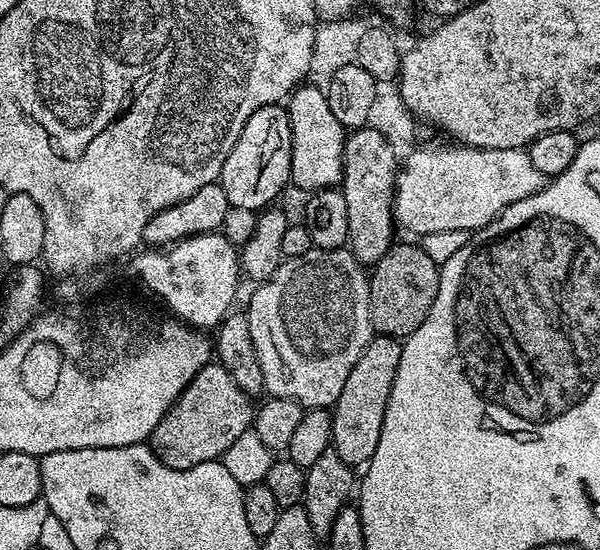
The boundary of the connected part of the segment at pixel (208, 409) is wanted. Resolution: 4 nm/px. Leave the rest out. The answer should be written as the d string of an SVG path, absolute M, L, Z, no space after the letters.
M210 362L194 374L194 378L182 390L182 394L172 404L172 409L158 422L150 437L150 447L161 462L171 468L189 468L202 462L220 460L230 446L234 446L234 440L242 434L246 434L254 424L254 400L242 390L238 390L238 382L230 378L228 371L219 362Z

